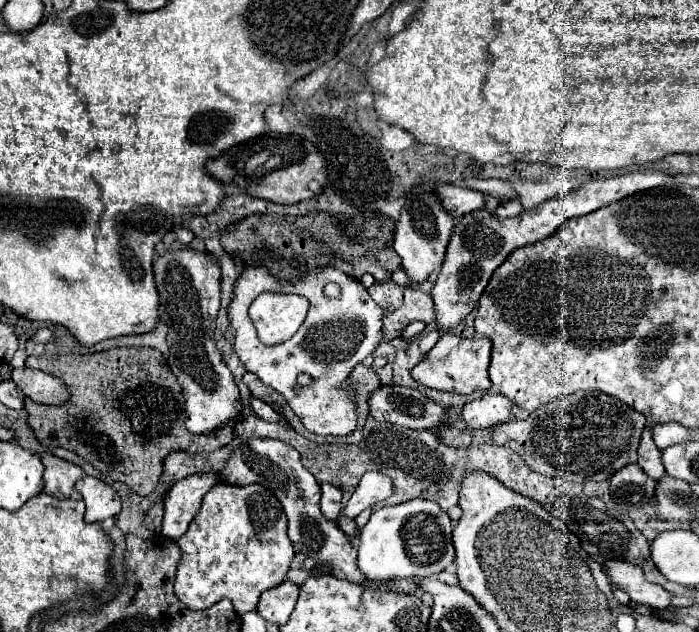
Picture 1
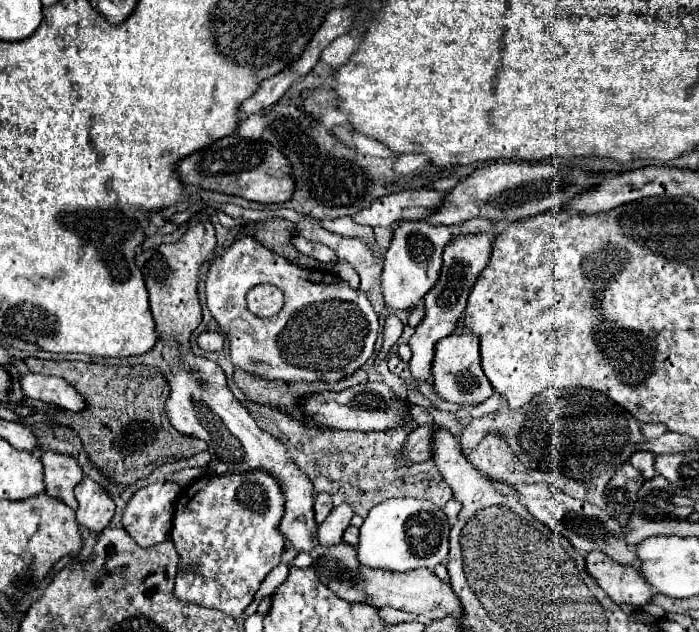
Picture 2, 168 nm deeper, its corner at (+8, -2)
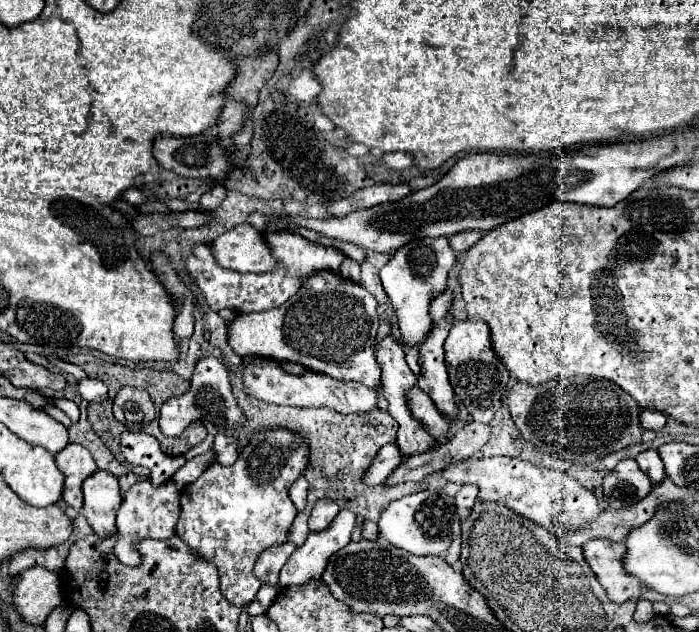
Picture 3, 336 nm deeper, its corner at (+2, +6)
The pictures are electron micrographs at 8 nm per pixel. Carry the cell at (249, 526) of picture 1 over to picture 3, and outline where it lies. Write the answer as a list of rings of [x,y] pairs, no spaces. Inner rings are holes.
[[[289,430],[255,432],[249,446],[239,452],[239,458],[231,466],[209,464],[205,472],[189,486],[181,490],[181,516],[177,522],[177,536],[191,546],[195,554],[215,562],[221,578],[221,594],[233,606],[247,606],[255,600],[261,580],[253,574],[253,564],[265,548],[287,542],[287,532],[297,516],[297,510],[289,498],[289,486],[303,474],[309,460],[309,448],[301,438]]]

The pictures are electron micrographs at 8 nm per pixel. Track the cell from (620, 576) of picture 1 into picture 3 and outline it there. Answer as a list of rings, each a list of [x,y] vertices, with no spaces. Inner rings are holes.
[[[591,540],[583,544],[585,560],[595,572],[597,580],[605,588],[607,596],[615,604],[623,604],[631,598],[641,596],[641,582],[629,572],[625,572],[623,558],[625,558],[625,546],[619,542],[609,540]]]

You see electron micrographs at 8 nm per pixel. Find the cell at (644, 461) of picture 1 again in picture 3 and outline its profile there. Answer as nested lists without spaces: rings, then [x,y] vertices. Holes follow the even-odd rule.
[[[645,450],[635,460],[643,468],[643,472],[651,478],[653,484],[659,484],[661,482],[661,478],[665,476],[665,470],[663,470],[663,460],[657,454],[657,450]]]

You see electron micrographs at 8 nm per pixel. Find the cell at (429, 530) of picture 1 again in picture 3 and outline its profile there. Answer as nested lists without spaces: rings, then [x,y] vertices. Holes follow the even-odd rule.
[[[431,490],[403,496],[395,500],[393,504],[387,504],[377,524],[379,524],[379,536],[383,540],[417,556],[429,556],[429,554],[439,556],[441,552],[449,548],[451,540],[461,532],[459,528],[461,520],[459,520],[453,498],[439,492],[431,492]]]

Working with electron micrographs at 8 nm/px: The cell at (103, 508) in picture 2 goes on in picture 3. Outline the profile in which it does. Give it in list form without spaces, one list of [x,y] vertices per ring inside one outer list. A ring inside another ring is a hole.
[[[97,470],[83,482],[83,512],[95,534],[107,538],[115,528],[115,514],[121,504],[117,478],[107,470]]]

